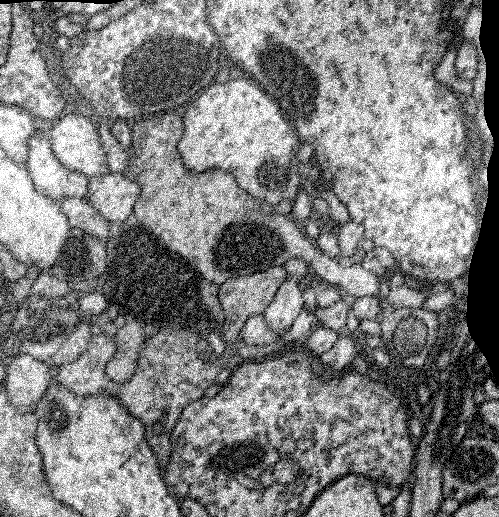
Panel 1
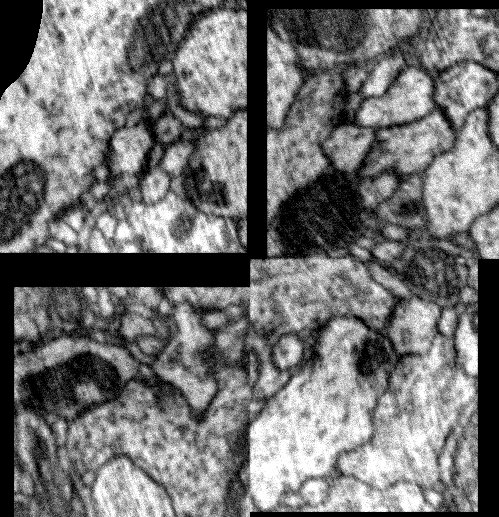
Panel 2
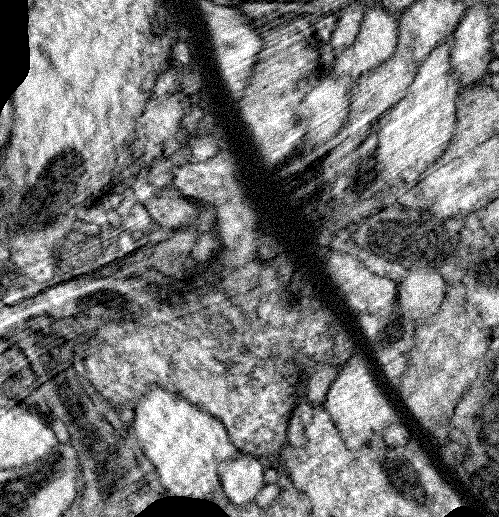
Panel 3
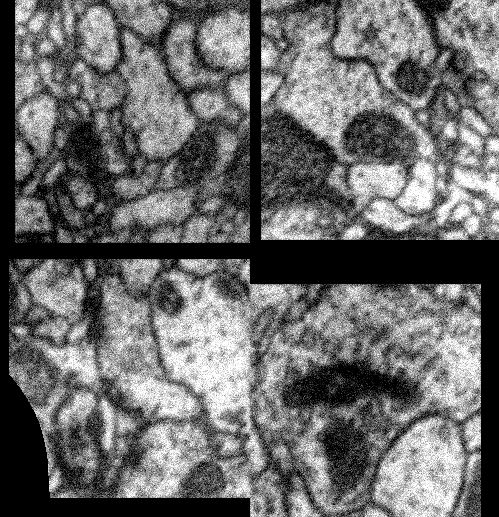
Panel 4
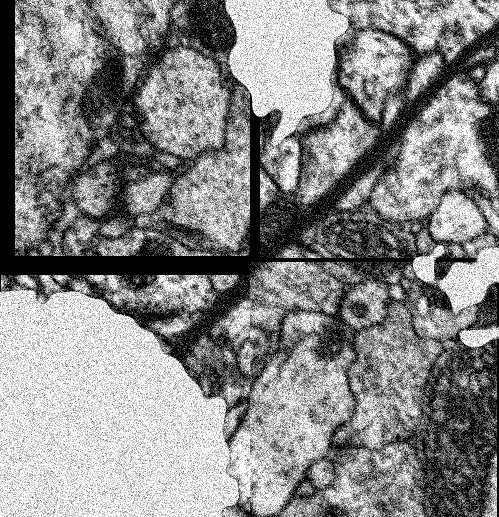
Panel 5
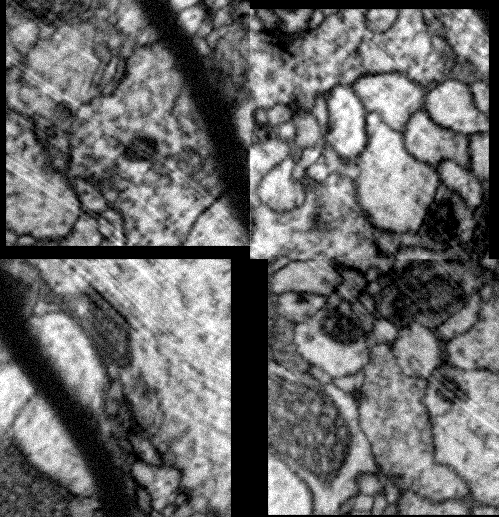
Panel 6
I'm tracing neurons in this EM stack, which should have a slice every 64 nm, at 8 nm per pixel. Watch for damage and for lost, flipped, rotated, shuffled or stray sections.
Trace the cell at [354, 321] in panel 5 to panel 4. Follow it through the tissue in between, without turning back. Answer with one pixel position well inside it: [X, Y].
[139, 266]

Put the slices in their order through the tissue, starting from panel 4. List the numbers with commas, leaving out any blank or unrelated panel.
4, 1, 6, 3, 2, 5

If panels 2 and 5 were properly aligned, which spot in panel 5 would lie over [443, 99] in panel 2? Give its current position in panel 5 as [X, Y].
[355, 76]

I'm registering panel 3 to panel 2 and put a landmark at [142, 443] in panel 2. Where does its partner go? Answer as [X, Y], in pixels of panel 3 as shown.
[180, 378]

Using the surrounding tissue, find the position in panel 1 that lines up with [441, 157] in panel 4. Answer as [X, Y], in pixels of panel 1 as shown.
[307, 251]

